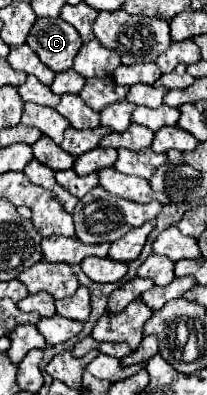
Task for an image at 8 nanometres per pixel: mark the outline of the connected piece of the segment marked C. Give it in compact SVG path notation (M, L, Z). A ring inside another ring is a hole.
M37 18L27 36L27 44L53 72L65 72L73 66L73 58L83 40L79 32L61 18Z

